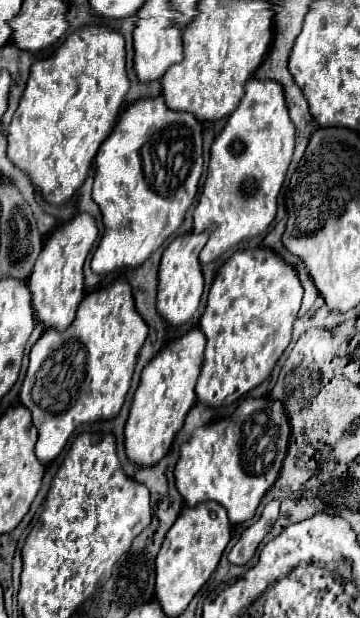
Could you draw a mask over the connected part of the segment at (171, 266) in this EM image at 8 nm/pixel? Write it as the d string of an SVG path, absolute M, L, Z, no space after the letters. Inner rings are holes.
M183 234L177 236L163 252L161 266L159 266L159 286L157 286L157 310L167 324L179 326L185 324L199 306L203 294L203 274L199 254L208 241L209 235Z

